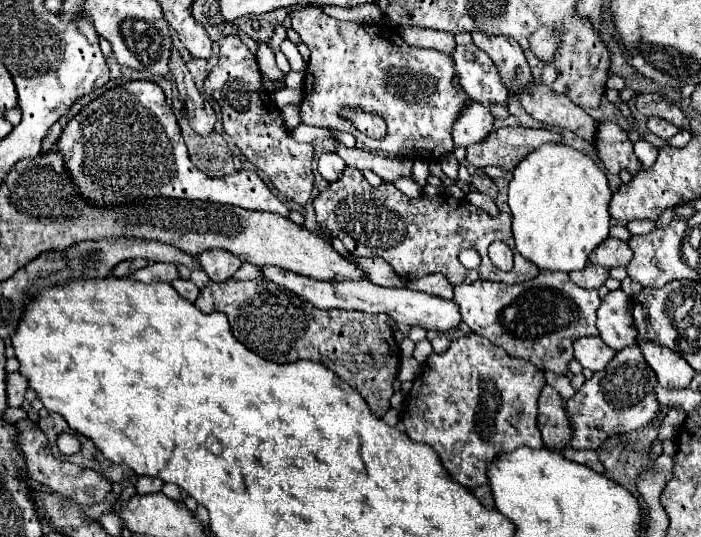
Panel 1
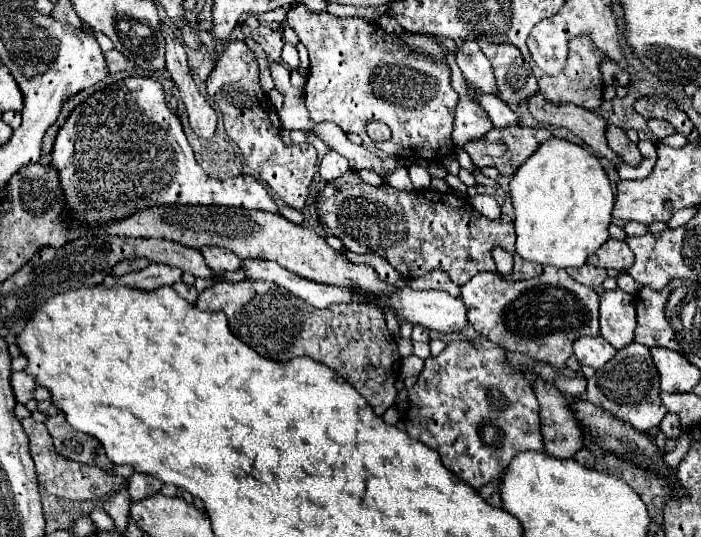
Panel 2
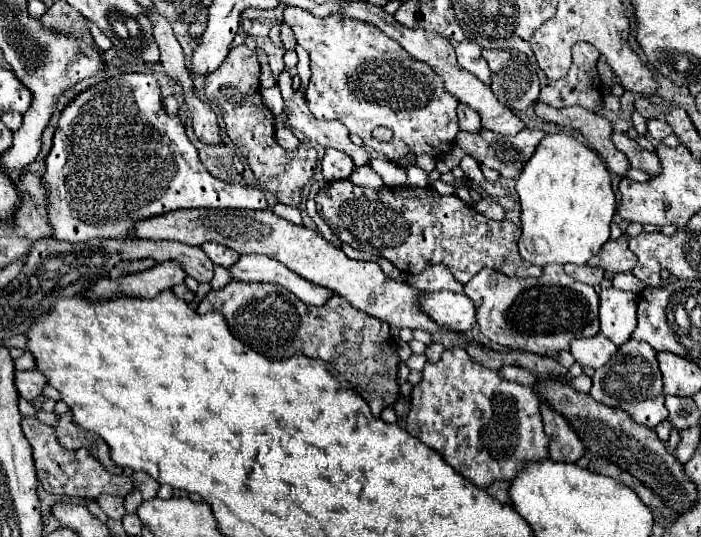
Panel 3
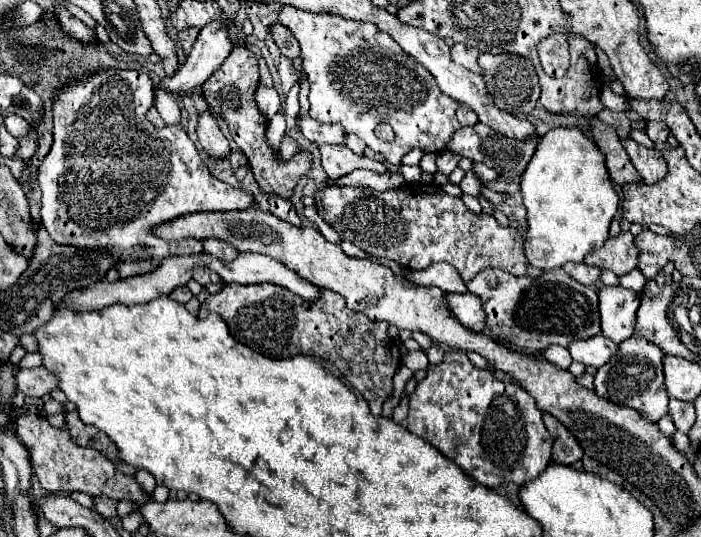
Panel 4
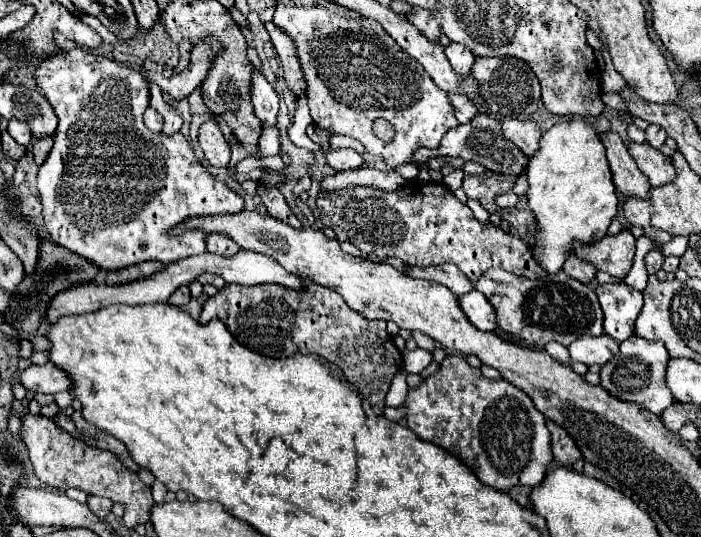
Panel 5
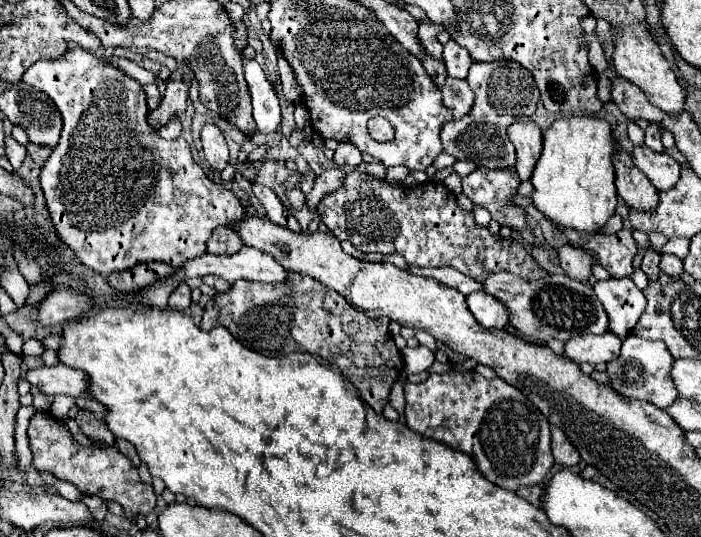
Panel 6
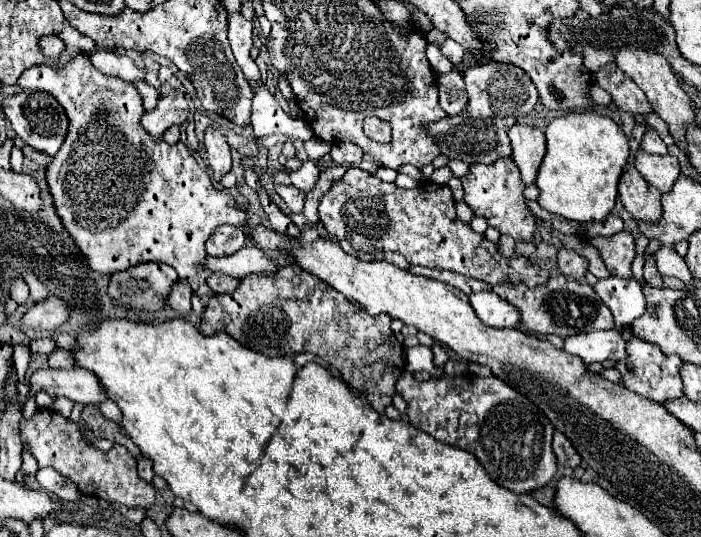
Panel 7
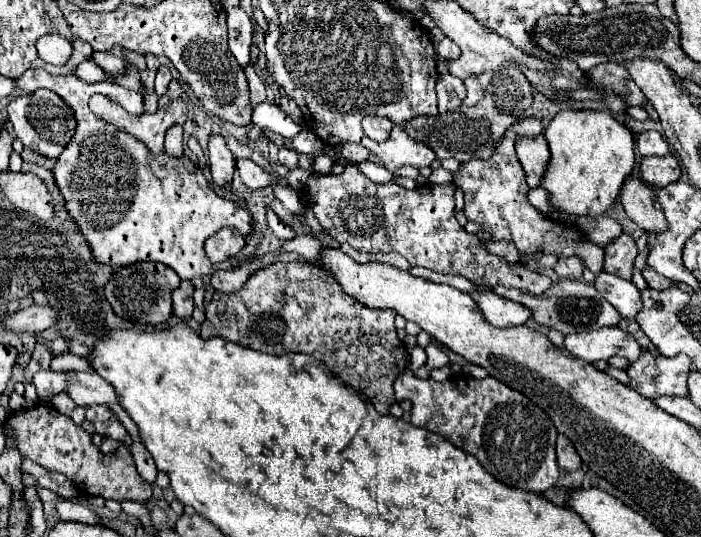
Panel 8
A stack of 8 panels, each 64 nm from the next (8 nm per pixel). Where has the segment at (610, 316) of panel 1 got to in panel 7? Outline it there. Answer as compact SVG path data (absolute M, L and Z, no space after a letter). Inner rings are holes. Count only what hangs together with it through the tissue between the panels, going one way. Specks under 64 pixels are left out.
M608 276L598 280L594 290L602 298L602 302L612 310L616 320L616 330L632 324L632 320L642 316L642 312L646 310L642 286L634 278L624 280L624 278Z

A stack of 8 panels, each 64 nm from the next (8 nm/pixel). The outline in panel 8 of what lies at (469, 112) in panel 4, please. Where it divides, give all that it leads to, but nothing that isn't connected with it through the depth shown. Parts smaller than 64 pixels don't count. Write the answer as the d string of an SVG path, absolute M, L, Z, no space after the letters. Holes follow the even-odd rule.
M442 74L436 82L436 92L438 92L438 110L440 112L450 112L456 110L462 100L466 98L466 88L464 82L454 78L452 74Z

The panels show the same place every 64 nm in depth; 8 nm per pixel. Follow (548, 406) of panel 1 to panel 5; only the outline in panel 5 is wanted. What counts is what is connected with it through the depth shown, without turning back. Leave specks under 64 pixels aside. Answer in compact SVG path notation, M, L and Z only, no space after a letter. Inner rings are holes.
M546 420L546 426L552 434L552 452L554 452L554 460L560 466L572 466L574 462L578 462L582 458L580 450L576 448L576 444L572 442L572 438L554 422Z

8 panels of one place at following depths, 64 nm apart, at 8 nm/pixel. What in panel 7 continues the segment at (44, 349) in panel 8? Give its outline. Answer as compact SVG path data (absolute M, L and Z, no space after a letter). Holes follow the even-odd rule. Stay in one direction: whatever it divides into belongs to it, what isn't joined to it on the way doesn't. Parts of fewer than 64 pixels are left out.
M32 354L32 360L30 360L30 366L28 366L28 372L26 372L26 378L32 376L32 372L36 370L42 370L48 366L48 356L46 354Z

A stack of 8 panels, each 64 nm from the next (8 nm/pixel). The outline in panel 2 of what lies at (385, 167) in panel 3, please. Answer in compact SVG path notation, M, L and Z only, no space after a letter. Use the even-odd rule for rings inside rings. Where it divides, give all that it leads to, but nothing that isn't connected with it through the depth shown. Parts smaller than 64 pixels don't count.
M394 168L392 172L386 174L384 182L390 184L390 186L396 186L396 188L402 188L402 190L414 190L414 186L412 186L412 182L408 178L408 170L406 168Z

